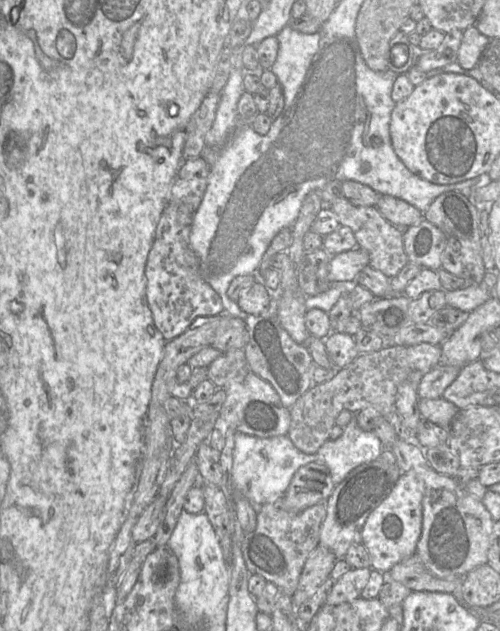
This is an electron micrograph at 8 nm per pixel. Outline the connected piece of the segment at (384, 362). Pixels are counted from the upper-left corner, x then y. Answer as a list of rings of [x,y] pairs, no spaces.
[[[387,344],[378,351],[359,354],[351,364],[338,369],[332,379],[313,385],[289,408],[288,437],[297,449],[306,454],[313,454],[329,439],[335,420],[342,410],[355,414],[373,407],[386,417],[396,411],[398,388],[411,372],[406,346]]]

